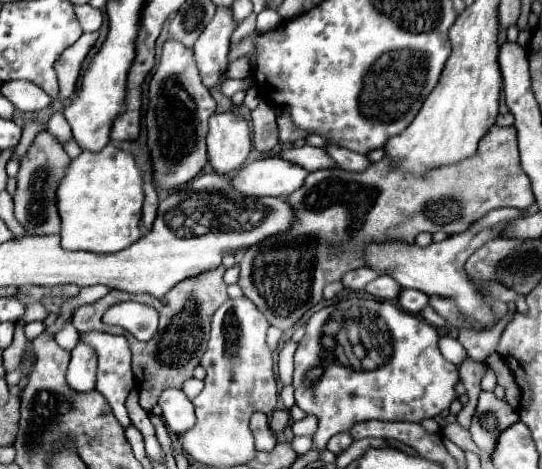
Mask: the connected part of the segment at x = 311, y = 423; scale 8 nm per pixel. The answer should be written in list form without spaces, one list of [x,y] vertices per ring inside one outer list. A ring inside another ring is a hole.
[[[306,415],[302,421],[296,421],[292,425],[294,435],[314,435],[318,429],[318,419],[314,415]]]

